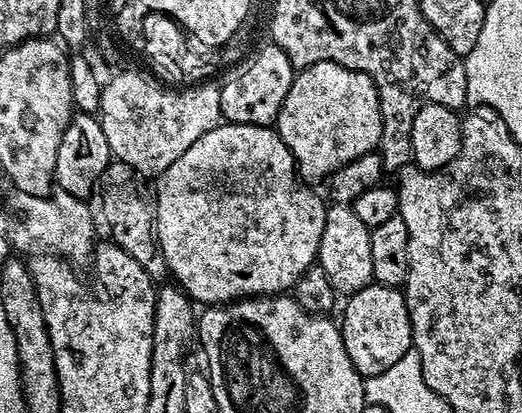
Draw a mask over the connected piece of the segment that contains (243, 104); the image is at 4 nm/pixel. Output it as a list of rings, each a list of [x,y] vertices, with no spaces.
[[[267,42],[267,45],[253,56],[246,62],[234,65],[228,71],[231,73],[228,74],[227,81],[222,81],[219,90],[221,114],[223,120],[229,124],[265,128],[278,121],[281,102],[285,102],[285,94],[289,94],[289,86],[295,80],[297,69],[289,62],[285,50],[278,48],[274,42]]]

